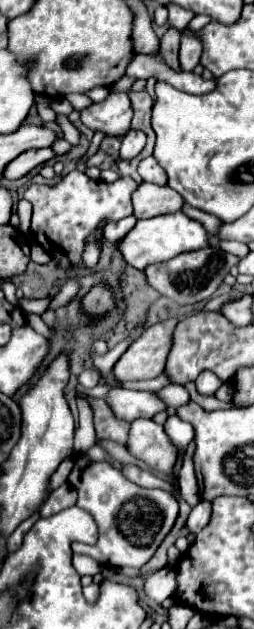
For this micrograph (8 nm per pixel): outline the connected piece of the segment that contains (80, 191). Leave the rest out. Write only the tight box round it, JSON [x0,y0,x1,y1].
[24,171,138,267]

